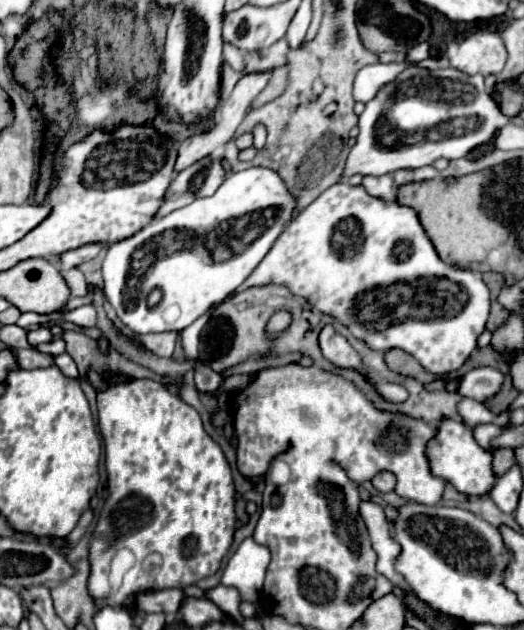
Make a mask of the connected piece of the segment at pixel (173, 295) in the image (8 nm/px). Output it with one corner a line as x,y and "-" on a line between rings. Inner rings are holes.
249,167
231,173
211,197
195,199
193,203
143,227
133,237
113,243
103,259
105,297
109,299
121,323
137,335
183,331
203,313
207,313
215,303
225,301
241,287
241,283
253,273
285,225
291,221
295,207
297,199
289,195
277,171
269,167
-
153,289
161,289
163,299
157,305
147,307
147,297

